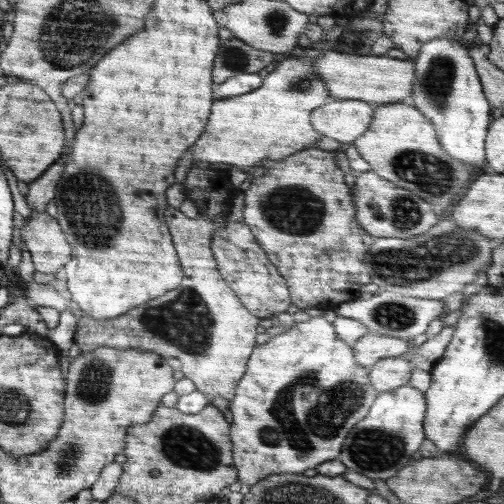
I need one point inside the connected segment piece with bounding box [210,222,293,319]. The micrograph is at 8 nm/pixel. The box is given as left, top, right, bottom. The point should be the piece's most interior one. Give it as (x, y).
(242, 263)

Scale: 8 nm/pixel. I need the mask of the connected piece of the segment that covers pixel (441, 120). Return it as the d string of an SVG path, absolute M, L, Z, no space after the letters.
M440 38L424 43L422 50L413 58L415 62L415 90L409 103L415 105L435 125L439 142L443 145L444 152L448 156L468 164L474 168L482 168L484 162L484 138L490 129L490 105L491 101L482 92L482 81L479 78L478 70L475 68L474 58L468 54L461 40L452 38Z

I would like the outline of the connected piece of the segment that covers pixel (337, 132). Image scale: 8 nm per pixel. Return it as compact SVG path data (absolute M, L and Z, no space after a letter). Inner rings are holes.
M330 98L311 115L316 132L338 142L353 144L375 118L375 106L363 100Z

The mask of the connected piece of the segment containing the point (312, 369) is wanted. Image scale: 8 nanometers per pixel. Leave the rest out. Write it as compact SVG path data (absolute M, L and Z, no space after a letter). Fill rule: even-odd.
M310 317L304 322L294 322L285 334L255 347L229 406L235 467L240 471L241 484L251 487L268 476L299 475L326 460L336 459L342 454L342 444L352 426L362 422L379 398L378 390L371 384L370 369L357 362L354 348L336 334L333 325L324 317Z

